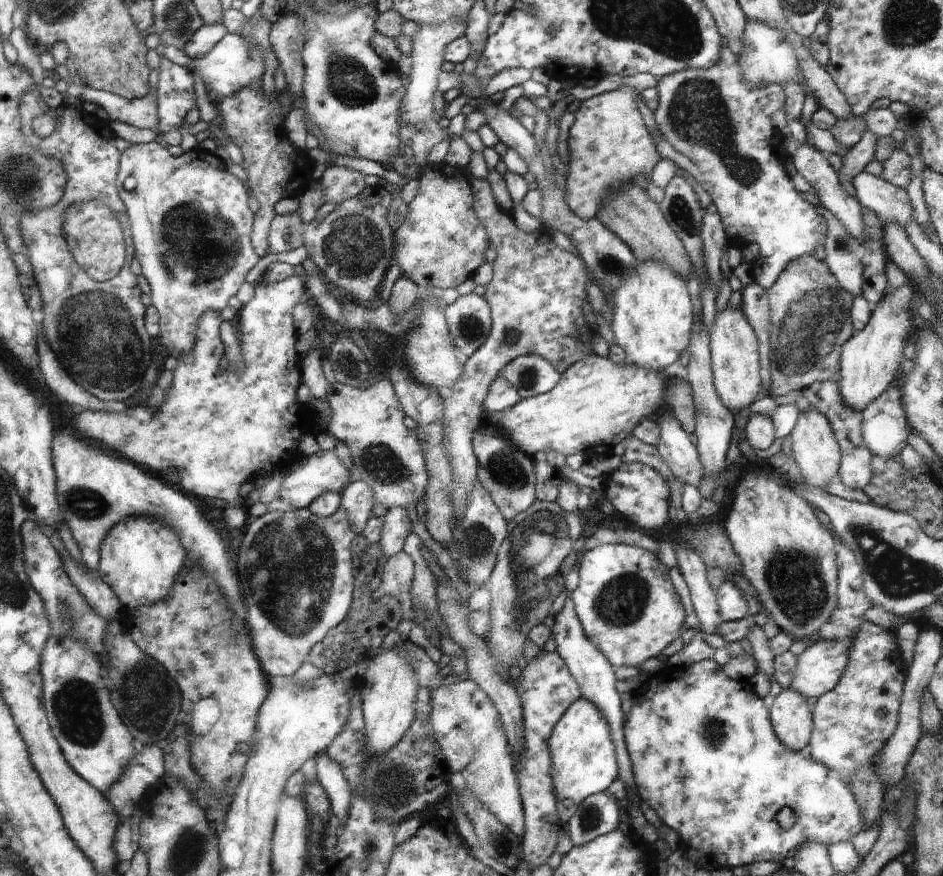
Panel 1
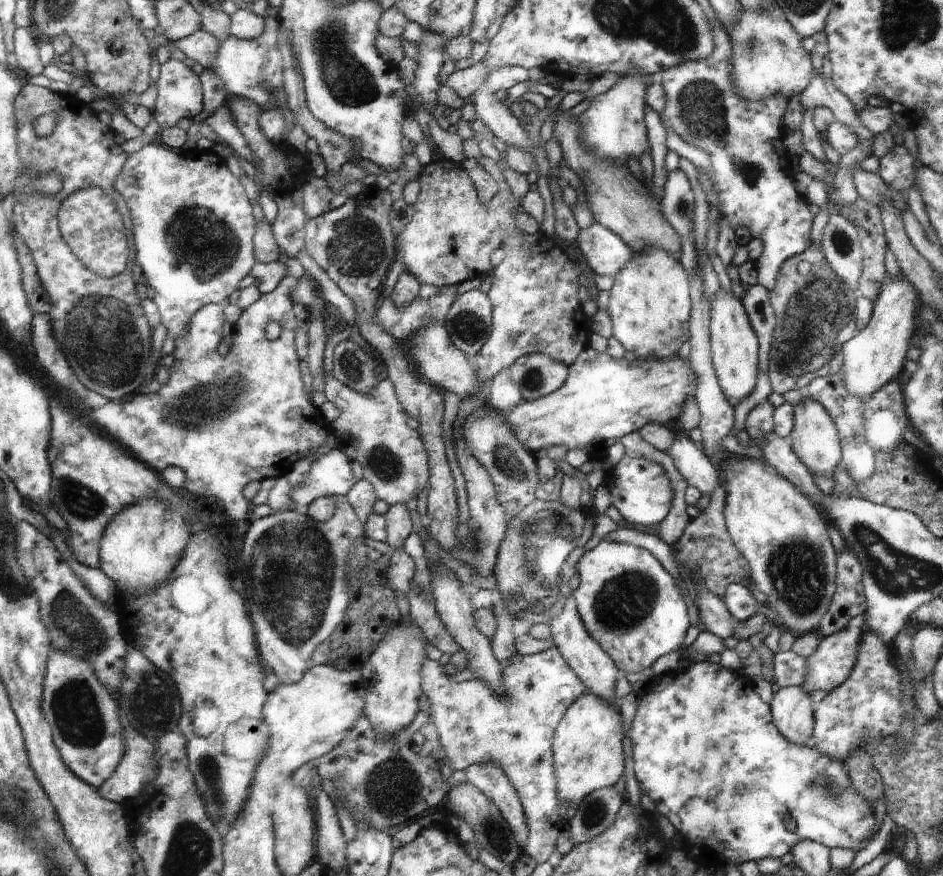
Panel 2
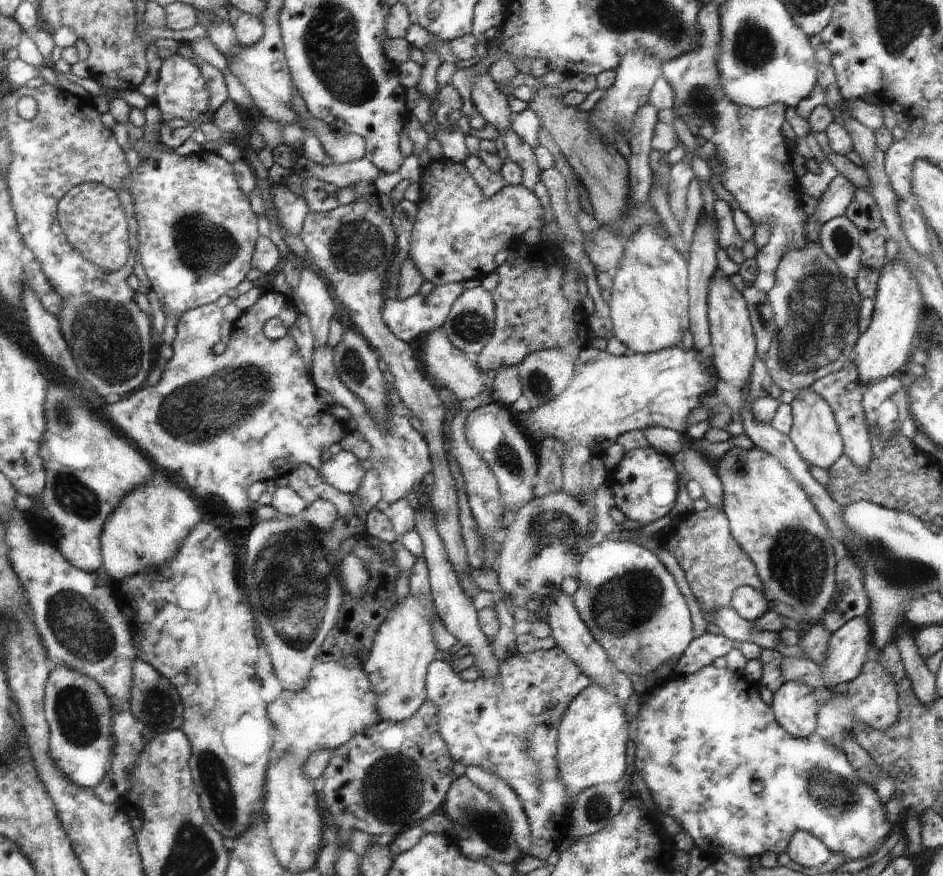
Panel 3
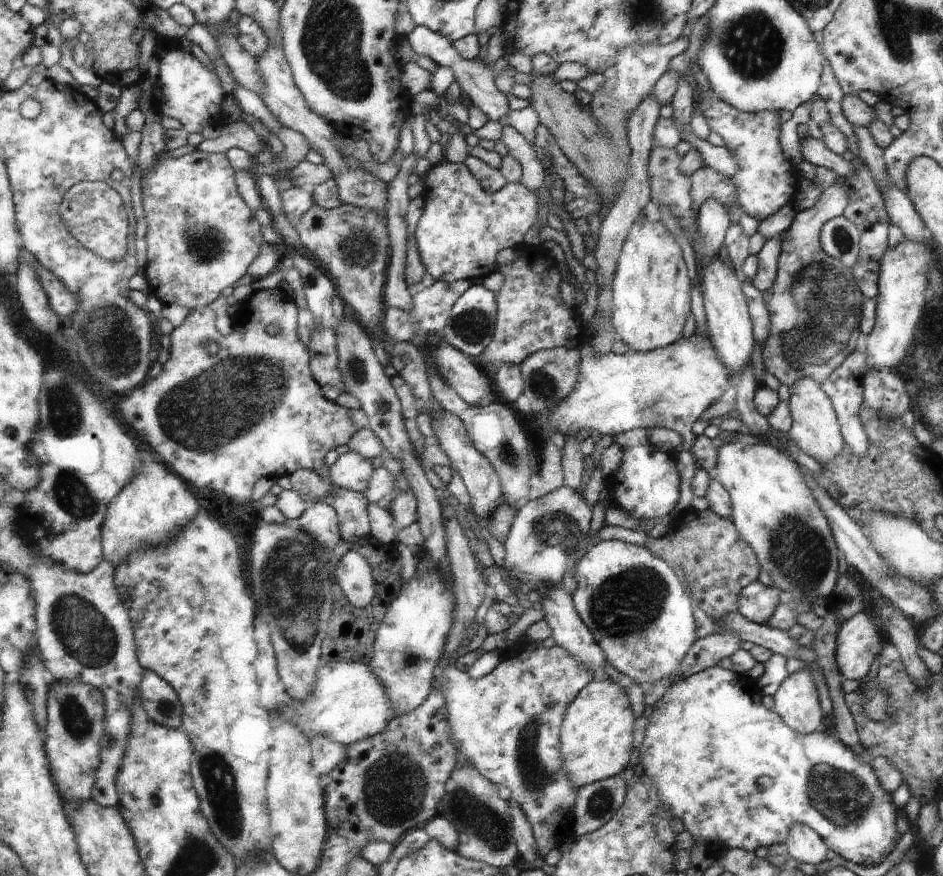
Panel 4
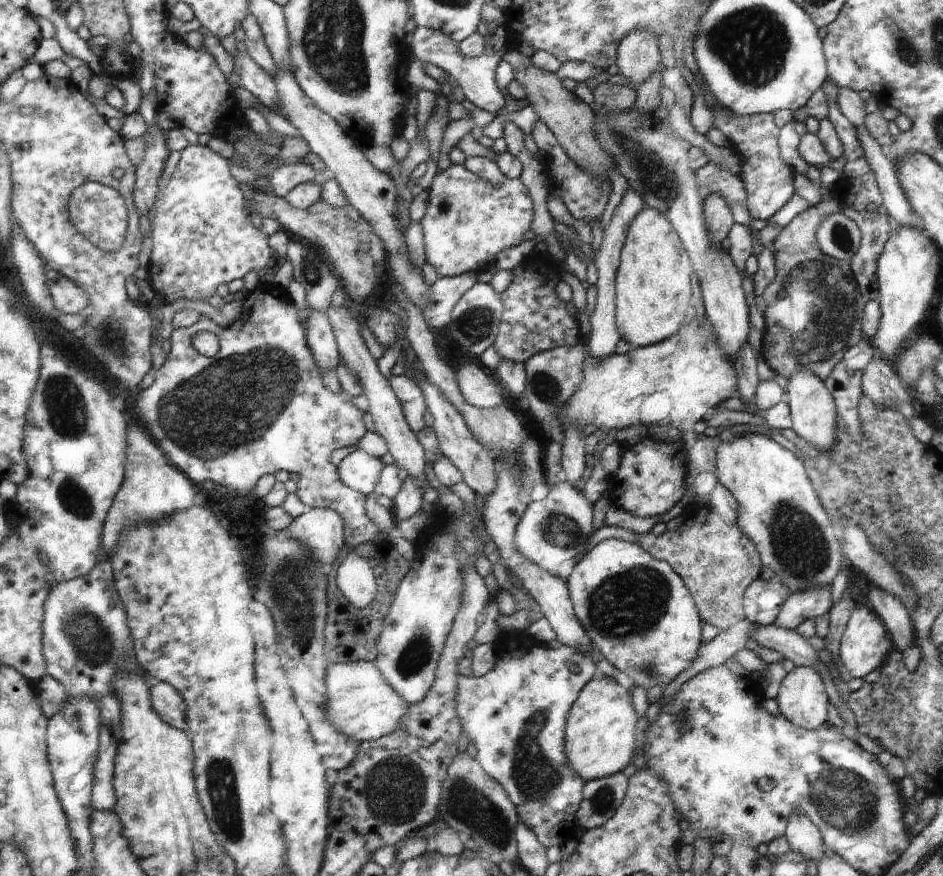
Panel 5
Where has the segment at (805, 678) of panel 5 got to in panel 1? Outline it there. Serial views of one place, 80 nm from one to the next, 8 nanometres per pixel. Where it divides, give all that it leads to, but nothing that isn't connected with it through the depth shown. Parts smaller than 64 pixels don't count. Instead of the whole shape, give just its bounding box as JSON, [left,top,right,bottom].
[771,687,813,752]

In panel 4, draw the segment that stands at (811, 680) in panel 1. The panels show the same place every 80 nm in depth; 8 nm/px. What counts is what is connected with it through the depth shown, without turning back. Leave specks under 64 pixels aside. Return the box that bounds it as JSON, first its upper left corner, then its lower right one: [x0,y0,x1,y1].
[836,611,883,680]

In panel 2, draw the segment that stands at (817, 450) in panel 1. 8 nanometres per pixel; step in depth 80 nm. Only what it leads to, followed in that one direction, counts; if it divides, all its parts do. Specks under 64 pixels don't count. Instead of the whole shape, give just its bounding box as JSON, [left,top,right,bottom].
[789,396,841,476]

